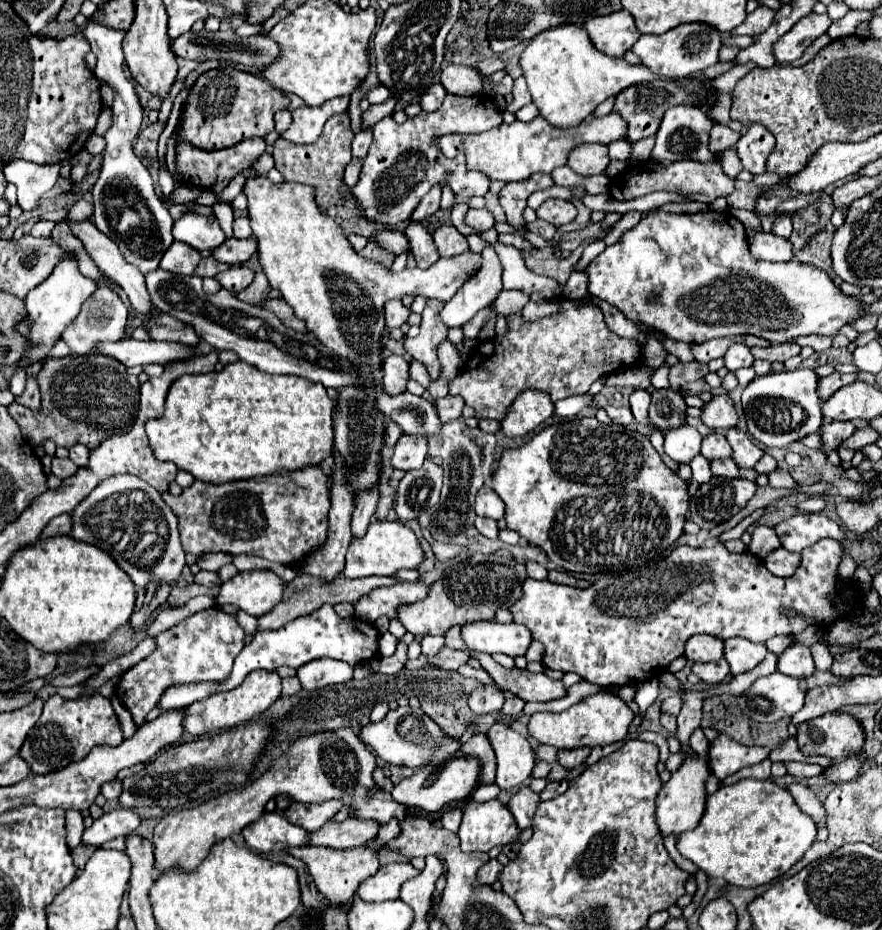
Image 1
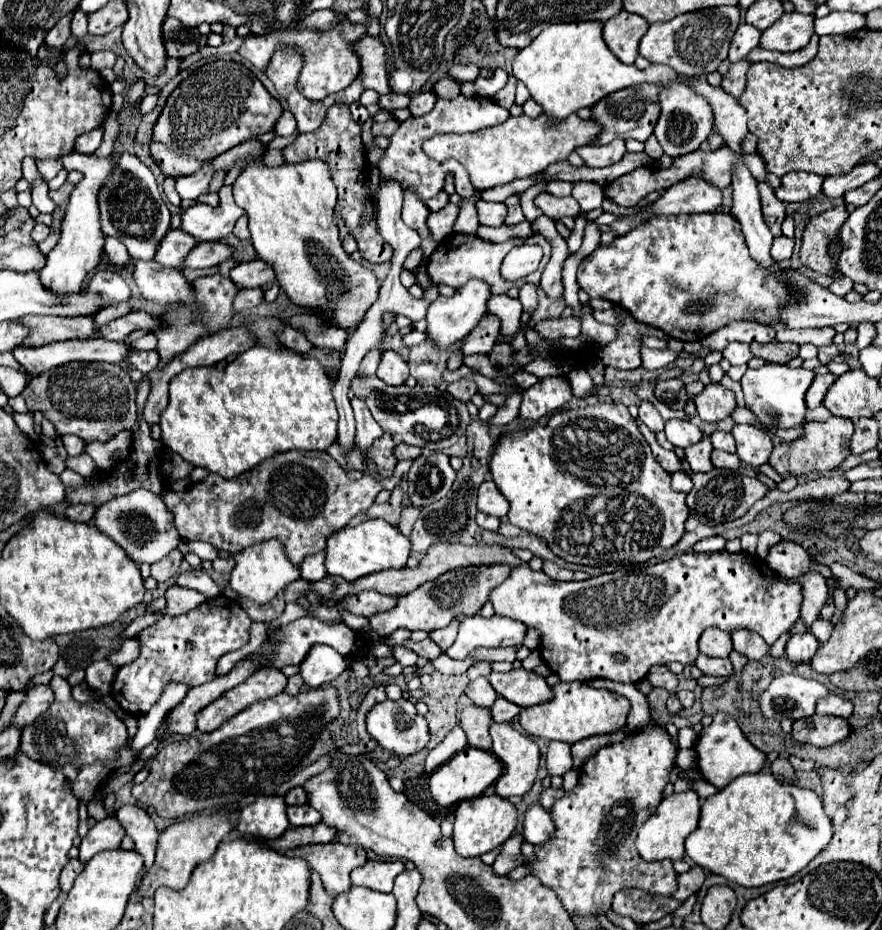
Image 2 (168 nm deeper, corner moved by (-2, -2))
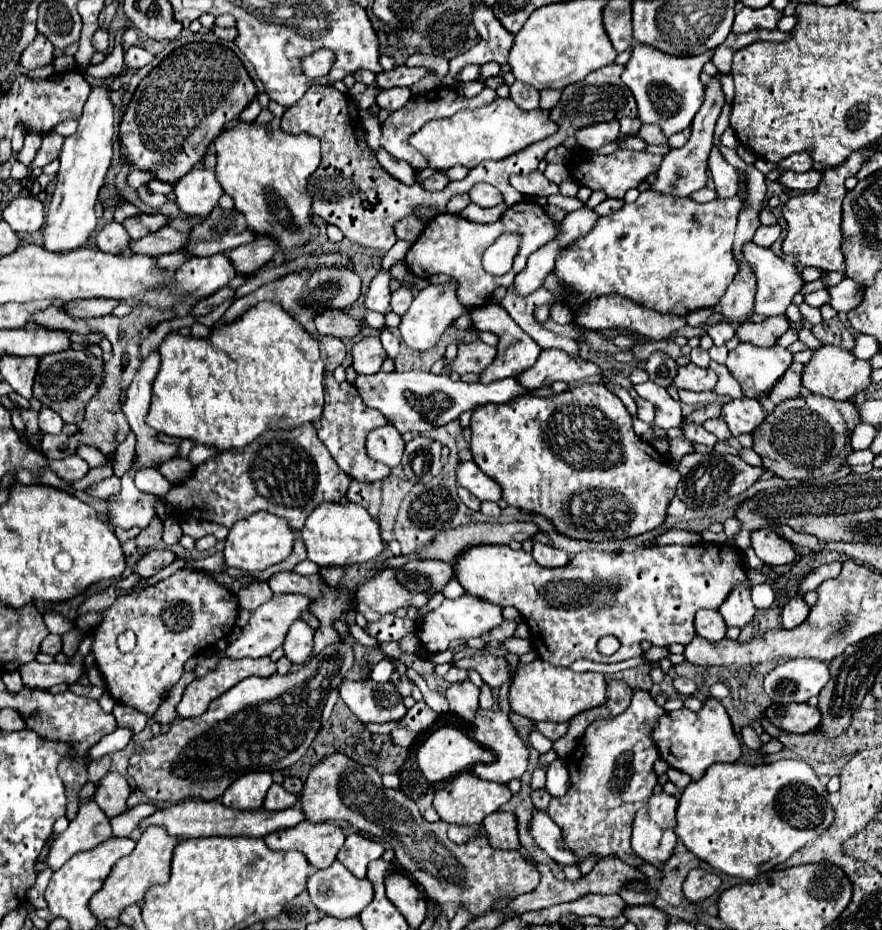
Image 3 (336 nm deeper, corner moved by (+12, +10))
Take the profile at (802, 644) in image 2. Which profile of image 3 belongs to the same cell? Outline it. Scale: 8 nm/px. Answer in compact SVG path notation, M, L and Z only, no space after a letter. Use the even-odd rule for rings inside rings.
M792 597L784 607L782 607L782 627L784 629L794 629L798 625L802 625L808 619L808 605L804 603L802 597Z

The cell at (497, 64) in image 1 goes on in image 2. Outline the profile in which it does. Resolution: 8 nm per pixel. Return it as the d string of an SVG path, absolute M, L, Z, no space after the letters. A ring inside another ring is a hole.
M452 65L446 75L454 77L454 79L462 79L462 83L476 81L476 77L480 75L480 69L476 65Z

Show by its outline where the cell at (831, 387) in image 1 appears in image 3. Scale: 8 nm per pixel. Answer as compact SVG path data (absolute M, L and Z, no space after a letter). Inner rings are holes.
M792 363L790 371L786 371L786 375L782 375L782 381L778 381L778 387L770 391L770 401L774 405L780 405L782 401L798 397L802 389L802 373L804 373L804 363Z

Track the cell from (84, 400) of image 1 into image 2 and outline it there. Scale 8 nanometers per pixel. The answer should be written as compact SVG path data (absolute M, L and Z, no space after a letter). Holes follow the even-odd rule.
M66 363L46 371L44 375L36 375L30 379L28 387L22 393L26 397L28 411L42 411L46 419L50 419L58 431L58 435L78 435L86 443L92 441L110 441L120 431L130 431L136 421L136 385L120 369L120 365L112 363Z

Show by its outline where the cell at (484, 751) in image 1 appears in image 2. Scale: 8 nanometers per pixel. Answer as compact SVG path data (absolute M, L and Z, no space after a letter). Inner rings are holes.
M470 705L460 713L460 727L468 737L468 745L478 749L490 749L492 741L488 735L488 727L492 723L492 715L488 707Z

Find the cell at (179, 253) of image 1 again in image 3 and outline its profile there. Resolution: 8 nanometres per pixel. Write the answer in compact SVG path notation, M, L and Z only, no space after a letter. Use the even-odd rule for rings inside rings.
M140 213L136 217L130 217L126 219L122 225L126 227L126 231L130 233L132 239L142 239L154 231L160 231L162 227L166 227L170 223L170 217L168 215L162 215L162 213L152 213L152 215L146 215L146 213Z

